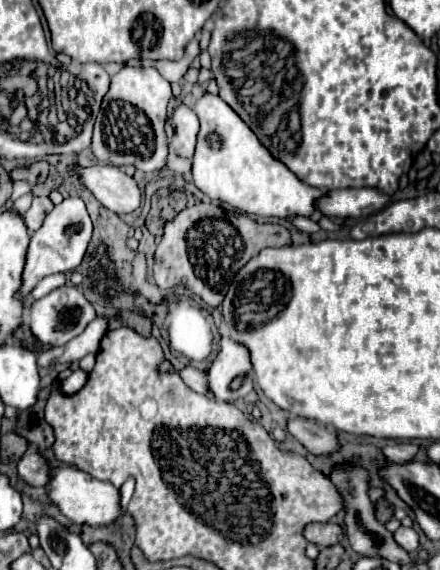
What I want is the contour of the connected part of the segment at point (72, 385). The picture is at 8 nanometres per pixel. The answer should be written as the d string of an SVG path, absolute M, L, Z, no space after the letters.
M77 369L77 371L73 371L71 377L67 377L67 379L63 381L63 391L65 391L67 395L73 395L73 393L77 393L77 391L83 389L85 381L87 381L87 373L81 371L81 369Z

